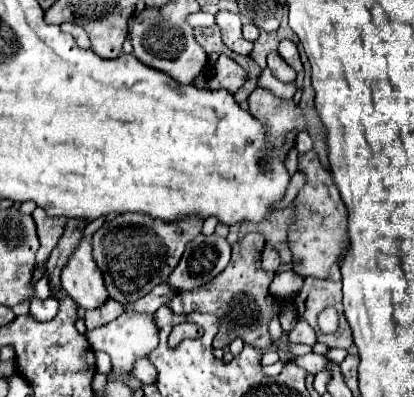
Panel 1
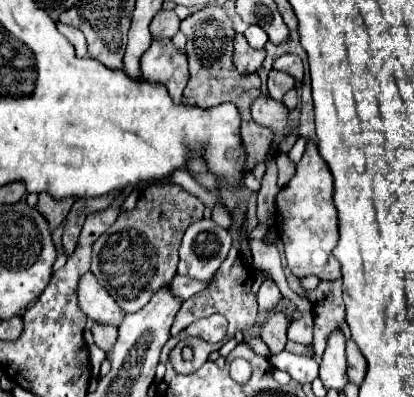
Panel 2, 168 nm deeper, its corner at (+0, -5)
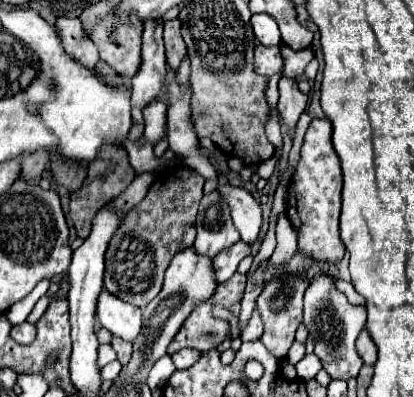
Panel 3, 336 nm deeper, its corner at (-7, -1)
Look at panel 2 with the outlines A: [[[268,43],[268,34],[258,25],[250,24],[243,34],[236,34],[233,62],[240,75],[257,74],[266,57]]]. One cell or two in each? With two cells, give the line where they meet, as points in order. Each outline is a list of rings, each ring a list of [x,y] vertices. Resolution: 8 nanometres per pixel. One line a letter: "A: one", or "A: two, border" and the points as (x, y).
A: two, border (243, 33), (245, 40), (253, 48), (264, 49)

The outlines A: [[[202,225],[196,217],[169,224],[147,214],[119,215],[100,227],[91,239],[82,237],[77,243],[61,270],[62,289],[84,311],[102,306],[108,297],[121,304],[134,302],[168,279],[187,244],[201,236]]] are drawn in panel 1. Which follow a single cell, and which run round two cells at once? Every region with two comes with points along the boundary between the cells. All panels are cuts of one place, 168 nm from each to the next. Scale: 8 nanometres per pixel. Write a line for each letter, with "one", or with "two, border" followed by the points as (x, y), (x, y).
A: two, border (91, 239), (91, 254), (103, 277), (109, 296)

